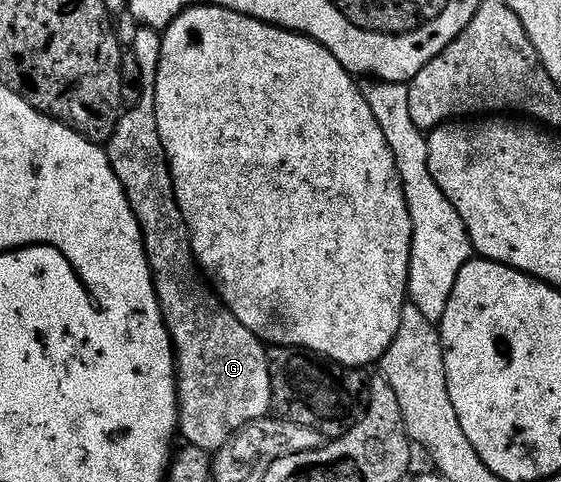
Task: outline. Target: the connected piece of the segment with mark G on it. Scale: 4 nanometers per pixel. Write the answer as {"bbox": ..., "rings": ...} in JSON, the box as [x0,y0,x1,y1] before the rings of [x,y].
{"bbox":[107,27,273,451],"rings":[[[144,27],[136,30],[138,33],[133,37],[133,57],[137,60],[137,69],[141,72],[141,98],[137,101],[137,106],[134,109],[126,108],[121,115],[121,121],[115,127],[113,138],[107,142],[107,152],[109,154],[109,162],[115,171],[115,175],[119,179],[119,183],[123,183],[127,199],[131,203],[131,211],[135,211],[135,215],[141,224],[143,231],[143,239],[145,240],[145,254],[149,260],[151,267],[151,275],[155,283],[155,291],[159,299],[159,307],[161,314],[165,320],[165,326],[169,332],[169,337],[173,340],[173,347],[177,359],[177,396],[179,398],[179,429],[183,434],[184,440],[188,444],[195,447],[203,447],[210,451],[222,449],[229,444],[229,438],[233,434],[238,433],[253,421],[259,421],[268,418],[271,413],[273,404],[273,375],[271,372],[271,357],[267,352],[266,346],[263,344],[260,337],[256,337],[251,331],[247,331],[247,327],[243,327],[243,323],[239,323],[239,319],[235,319],[235,315],[228,307],[223,304],[221,298],[207,284],[206,278],[203,276],[198,263],[197,256],[193,253],[193,244],[191,243],[191,235],[187,223],[183,219],[183,211],[179,211],[179,203],[175,199],[175,187],[173,186],[173,176],[169,170],[169,157],[163,151],[163,139],[159,139],[159,123],[155,119],[155,79],[157,78],[157,64],[161,58],[161,38],[162,34],[155,29],[147,29]]]}

